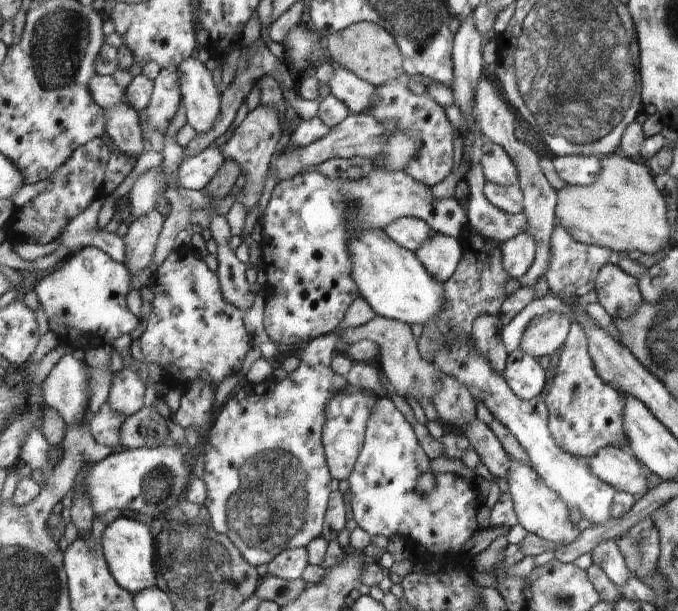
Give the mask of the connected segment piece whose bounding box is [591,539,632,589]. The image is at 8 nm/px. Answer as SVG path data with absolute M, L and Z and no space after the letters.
M614 539L604 540L597 544L591 552L591 557L594 563L602 567L612 584L618 586L619 589L632 577Z

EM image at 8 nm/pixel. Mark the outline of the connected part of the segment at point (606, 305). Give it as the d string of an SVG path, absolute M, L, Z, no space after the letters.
M610 261L600 268L594 290L598 296L597 303L611 318L632 318L632 314L638 313L642 305L638 280Z

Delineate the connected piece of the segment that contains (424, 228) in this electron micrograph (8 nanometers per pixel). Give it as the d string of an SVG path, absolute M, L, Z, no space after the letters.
M416 217L396 218L390 225L383 230L400 246L406 250L418 250L422 244L426 244L433 234L431 226L423 219Z

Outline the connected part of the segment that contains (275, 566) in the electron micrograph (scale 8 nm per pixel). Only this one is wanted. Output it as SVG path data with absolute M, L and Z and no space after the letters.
M284 548L270 563L268 574L278 576L282 580L296 580L302 576L308 566L308 550L306 548Z

